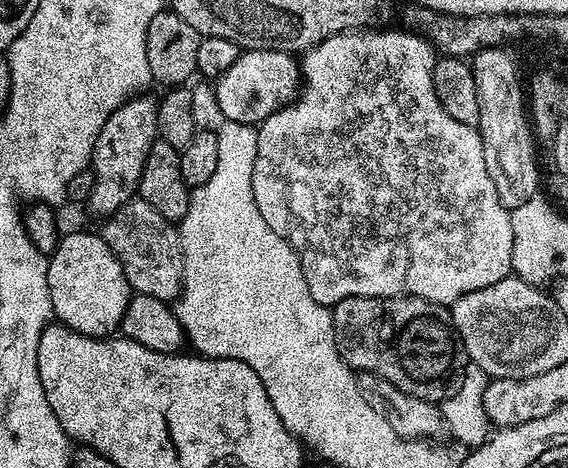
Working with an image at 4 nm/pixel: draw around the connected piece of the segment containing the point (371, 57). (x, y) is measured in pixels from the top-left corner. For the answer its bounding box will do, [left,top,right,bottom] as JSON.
[252,27,511,307]

